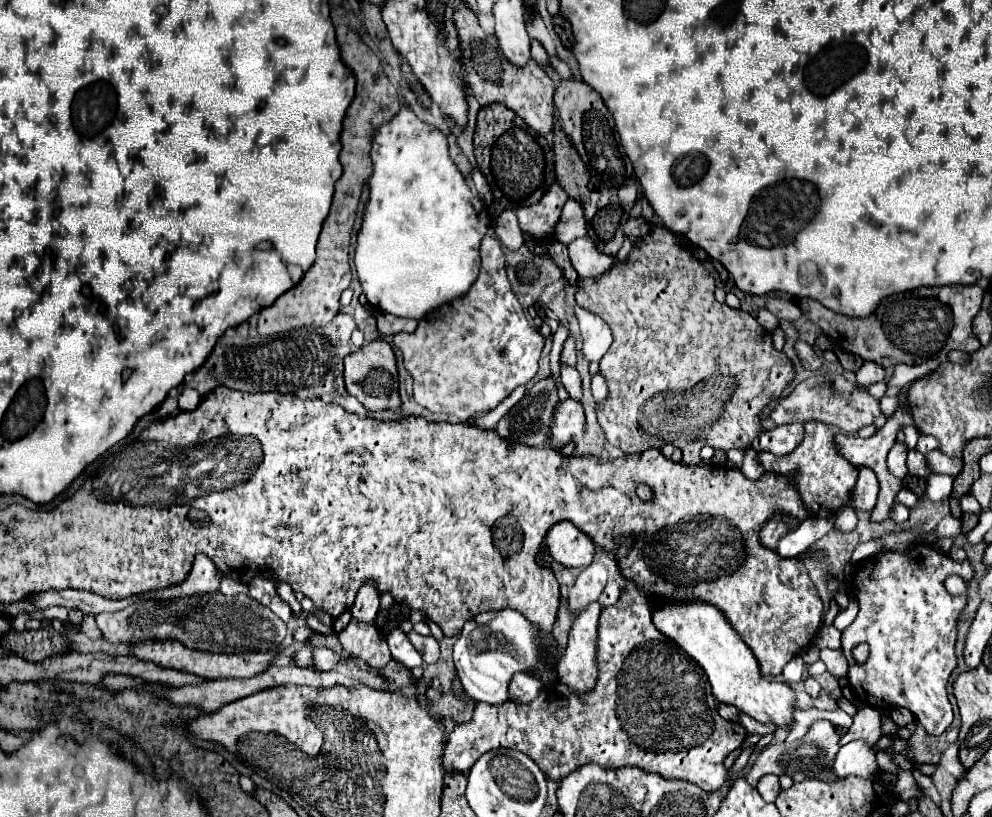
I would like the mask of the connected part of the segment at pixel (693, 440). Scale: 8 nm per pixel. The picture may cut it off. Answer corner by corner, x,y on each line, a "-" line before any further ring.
651,226
651,232
637,238
635,244
633,244
633,250
629,252
629,258
625,262
619,262
615,264
607,274
603,274
601,278
589,278
589,280
581,280
579,288
577,288
577,304
585,310
593,310
597,316
601,316
609,328
611,328
611,334
613,334
613,344
611,348
607,350
607,354
601,358
599,362
599,372
601,376
605,376
605,382
607,382
607,388
609,388
609,398
603,402
603,404
597,404
597,420
599,420
599,426
603,428
605,432
605,438
609,444
621,448
625,454
633,454
633,452
643,452
643,450
649,450
649,448
661,448
665,444
673,444
677,448
681,448
683,452
683,462
685,464
697,464
701,458
699,458
699,450
707,444
711,448
737,448
737,450
743,450
745,452
745,460
741,464
741,472
747,476
747,478
759,478
765,474
765,470
757,464
757,452
751,450
751,442
757,438
757,434
763,432
763,426
761,426
761,412
771,404
775,402
781,392
785,390
785,386
789,382
795,380
795,368
791,364
791,360
773,348
771,344
771,336
765,328
761,328
761,324
747,312
743,310
733,310
725,304
719,304
715,298
713,298
713,292
715,292
715,278
709,276
709,272
703,268
703,264
699,260
695,260
687,250
683,250
679,246
679,240
673,232
669,232
667,228
663,226

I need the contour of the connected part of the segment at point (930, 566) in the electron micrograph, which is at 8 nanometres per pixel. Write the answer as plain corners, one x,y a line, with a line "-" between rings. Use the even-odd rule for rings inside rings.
915,544
909,552
883,552
867,560
853,564
853,594
859,604
859,614
851,626
843,630
843,654
849,662
847,680
855,692
855,698
863,706
873,706
877,710
907,708
919,726
931,736
941,736
953,722
953,710
947,698
947,680
957,666
955,642
957,642
957,624
959,616
967,604
967,594
951,594
945,588
945,578
957,574
969,584
975,576
975,570
969,560
955,562
945,552
937,550
935,544
-
859,642
869,644
869,658
863,666
853,664
851,650

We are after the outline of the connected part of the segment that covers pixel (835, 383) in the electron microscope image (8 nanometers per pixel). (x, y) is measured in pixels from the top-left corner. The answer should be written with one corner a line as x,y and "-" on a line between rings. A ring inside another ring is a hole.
841,374
827,376
811,376
795,386
795,390
779,402
779,406
771,412
771,420
775,424
791,424
791,422
823,422
847,434
861,430
863,426
875,424
875,420
883,416
879,408
879,400
875,400
867,390
859,390
857,384
845,380

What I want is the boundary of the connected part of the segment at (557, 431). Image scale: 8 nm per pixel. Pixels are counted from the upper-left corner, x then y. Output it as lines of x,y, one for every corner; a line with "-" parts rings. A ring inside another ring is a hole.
577,400
559,402
555,408
555,422
551,424
551,442
555,448
565,446
567,442
579,442
587,430
583,406

